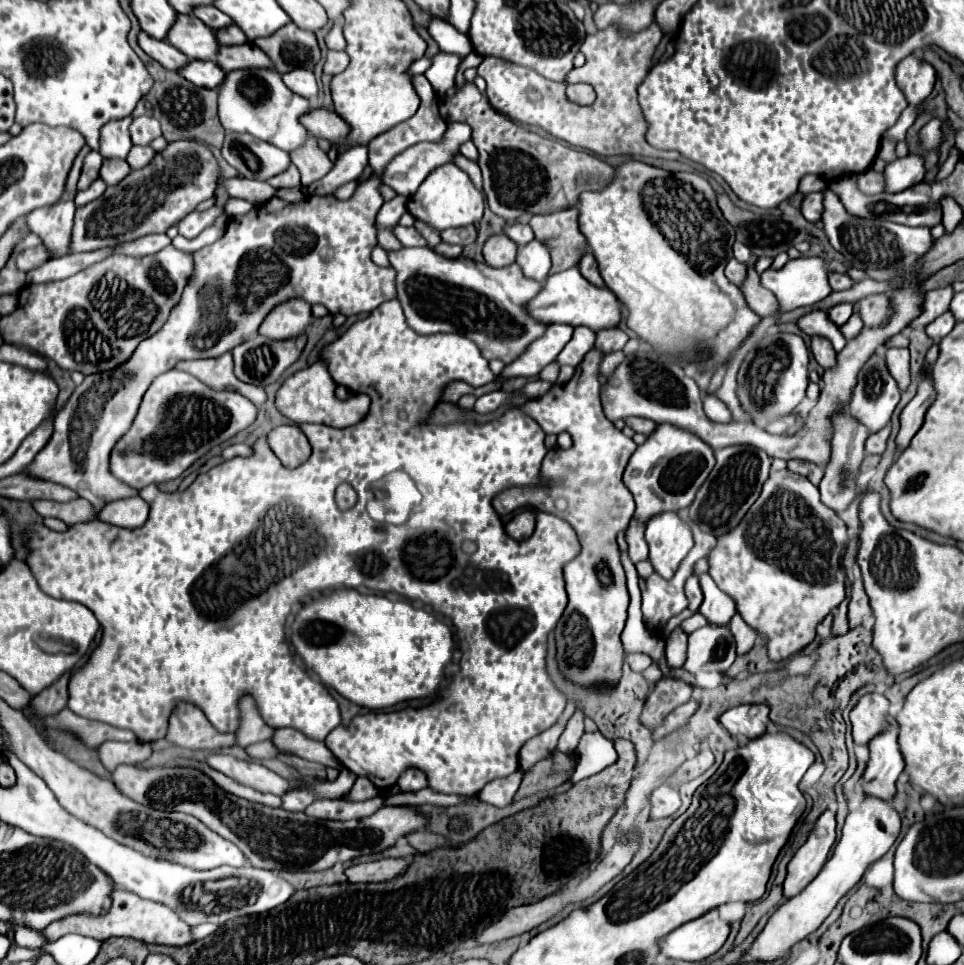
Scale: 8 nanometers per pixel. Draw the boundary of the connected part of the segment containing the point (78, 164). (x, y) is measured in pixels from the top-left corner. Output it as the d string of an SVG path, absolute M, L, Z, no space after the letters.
M84 146L84 148L80 150L80 154L76 156L74 166L72 166L72 170L70 170L70 174L68 174L68 180L66 180L66 192L76 192L76 182L78 182L80 170L82 170L82 162L84 162L84 158L86 158L88 152L90 152L90 148Z

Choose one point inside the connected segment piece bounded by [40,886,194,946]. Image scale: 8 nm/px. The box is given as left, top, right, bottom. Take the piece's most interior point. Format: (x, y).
(152, 922)

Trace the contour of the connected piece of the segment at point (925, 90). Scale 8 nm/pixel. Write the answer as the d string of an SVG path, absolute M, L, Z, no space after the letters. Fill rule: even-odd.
M910 54L898 64L896 72L896 82L912 106L920 104L930 96L936 82L936 70L924 58Z

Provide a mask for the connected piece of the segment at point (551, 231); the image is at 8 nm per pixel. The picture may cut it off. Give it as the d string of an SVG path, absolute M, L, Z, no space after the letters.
M556 210L530 218L534 238L542 244L552 242L552 274L574 266L582 254L586 238L578 230L578 210Z

